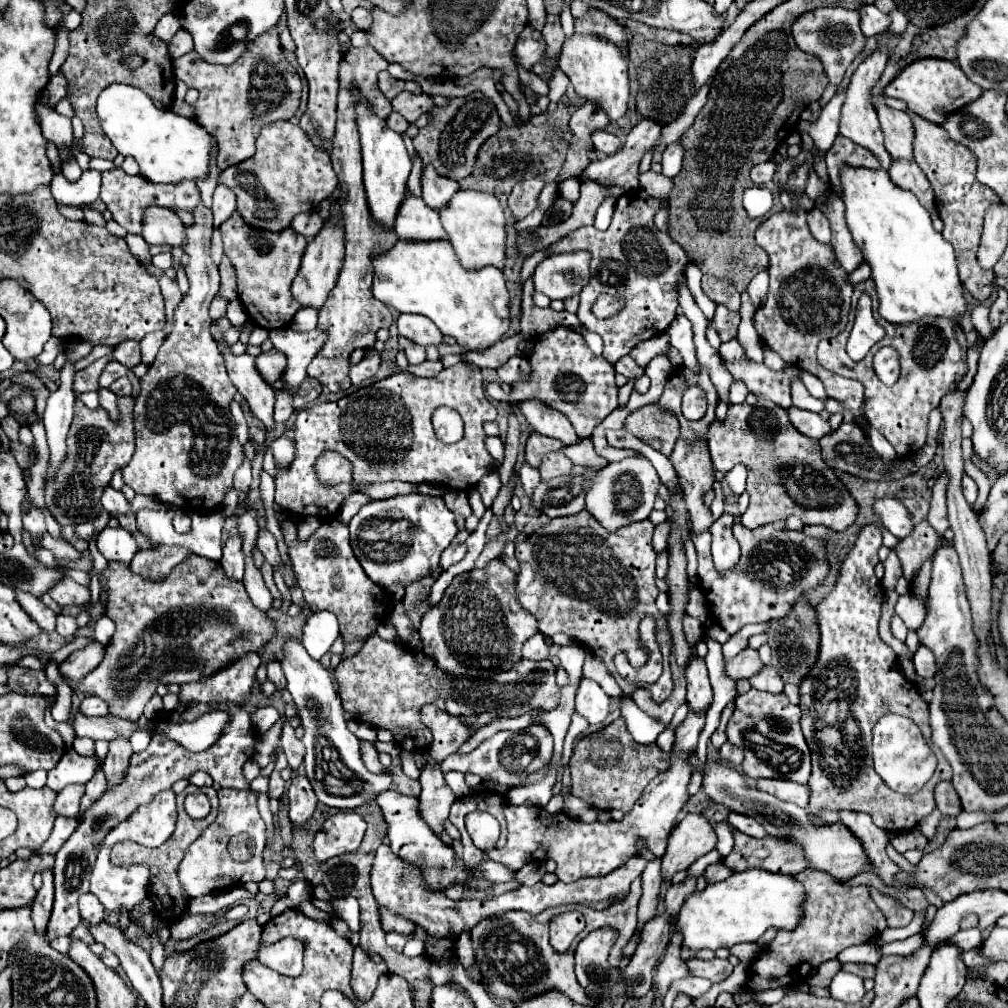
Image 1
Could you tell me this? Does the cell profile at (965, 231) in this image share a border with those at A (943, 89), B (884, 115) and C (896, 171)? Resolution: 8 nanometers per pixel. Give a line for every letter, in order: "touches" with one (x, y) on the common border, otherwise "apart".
A: touches (925, 118)
B: touches (913, 135)
C: touches (932, 191)

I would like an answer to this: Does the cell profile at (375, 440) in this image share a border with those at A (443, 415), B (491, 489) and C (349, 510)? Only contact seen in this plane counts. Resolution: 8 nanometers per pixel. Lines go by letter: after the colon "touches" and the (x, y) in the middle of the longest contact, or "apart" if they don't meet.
A: touches (461, 420)
B: touches (484, 476)
C: touches (343, 501)

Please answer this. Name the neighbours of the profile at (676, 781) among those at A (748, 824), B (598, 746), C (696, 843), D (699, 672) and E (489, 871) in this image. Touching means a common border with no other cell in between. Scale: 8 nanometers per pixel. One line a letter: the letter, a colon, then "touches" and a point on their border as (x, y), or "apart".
A: apart
B: touches (649, 782)
C: touches (666, 842)
D: touches (696, 707)
E: touches (504, 864)

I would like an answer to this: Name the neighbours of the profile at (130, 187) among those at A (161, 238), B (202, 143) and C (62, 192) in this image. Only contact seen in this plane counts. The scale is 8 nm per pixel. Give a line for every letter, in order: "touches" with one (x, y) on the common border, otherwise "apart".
A: touches (157, 206)
B: touches (163, 183)
C: touches (100, 185)

